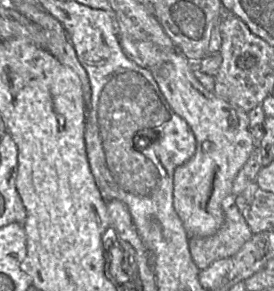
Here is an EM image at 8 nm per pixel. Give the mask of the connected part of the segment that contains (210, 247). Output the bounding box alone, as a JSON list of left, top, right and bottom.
[189,195,253,271]

